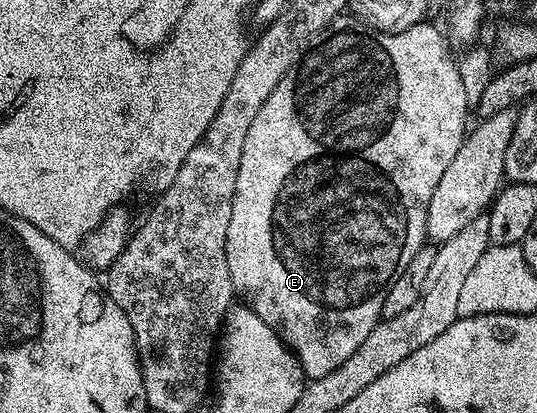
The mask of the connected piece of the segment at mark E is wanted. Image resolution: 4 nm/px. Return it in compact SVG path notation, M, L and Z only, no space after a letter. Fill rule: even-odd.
M357 17L346 18L333 19L323 29L298 65L286 74L276 89L272 89L272 97L260 105L260 113L256 113L248 128L248 137L244 137L244 153L240 153L240 173L236 173L236 193L232 197L232 217L228 221L226 238L228 273L232 277L235 296L278 333L297 357L307 380L324 377L332 373L332 369L344 365L344 361L364 345L364 337L368 337L382 319L388 289L396 285L404 269L408 269L408 261L412 261L427 242L428 201L432 201L432 192L440 177L444 177L448 161L456 157L468 134L466 114L470 107L464 97L458 64L454 57L450 57L452 49L443 32L441 35L430 21L417 23L400 33L388 33L374 30Z

